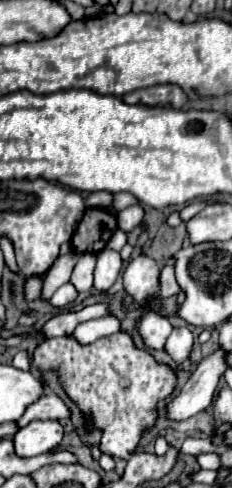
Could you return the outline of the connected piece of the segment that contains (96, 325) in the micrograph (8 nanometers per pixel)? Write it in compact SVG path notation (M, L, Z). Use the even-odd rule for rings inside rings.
M101 317L101 319L79 323L73 331L73 337L77 343L89 345L101 337L113 335L115 331L119 331L119 319L117 317Z

